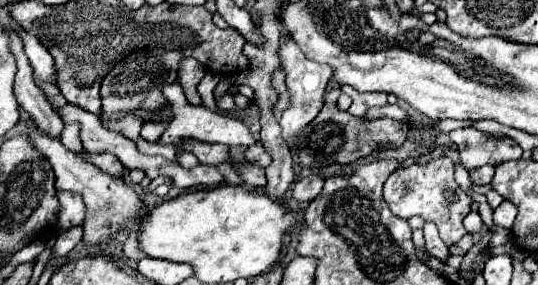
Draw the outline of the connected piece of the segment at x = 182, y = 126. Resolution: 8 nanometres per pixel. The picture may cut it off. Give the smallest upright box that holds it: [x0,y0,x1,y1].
[158,83,256,147]

